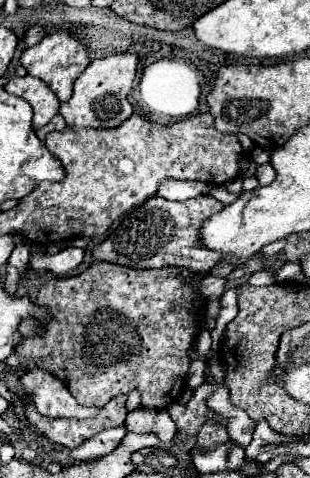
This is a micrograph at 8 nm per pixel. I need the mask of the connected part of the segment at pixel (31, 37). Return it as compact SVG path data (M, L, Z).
M40 26L28 28L26 34L24 34L24 40L22 40L22 42L24 42L24 50L40 44L40 38L44 38L44 30L40 30Z

